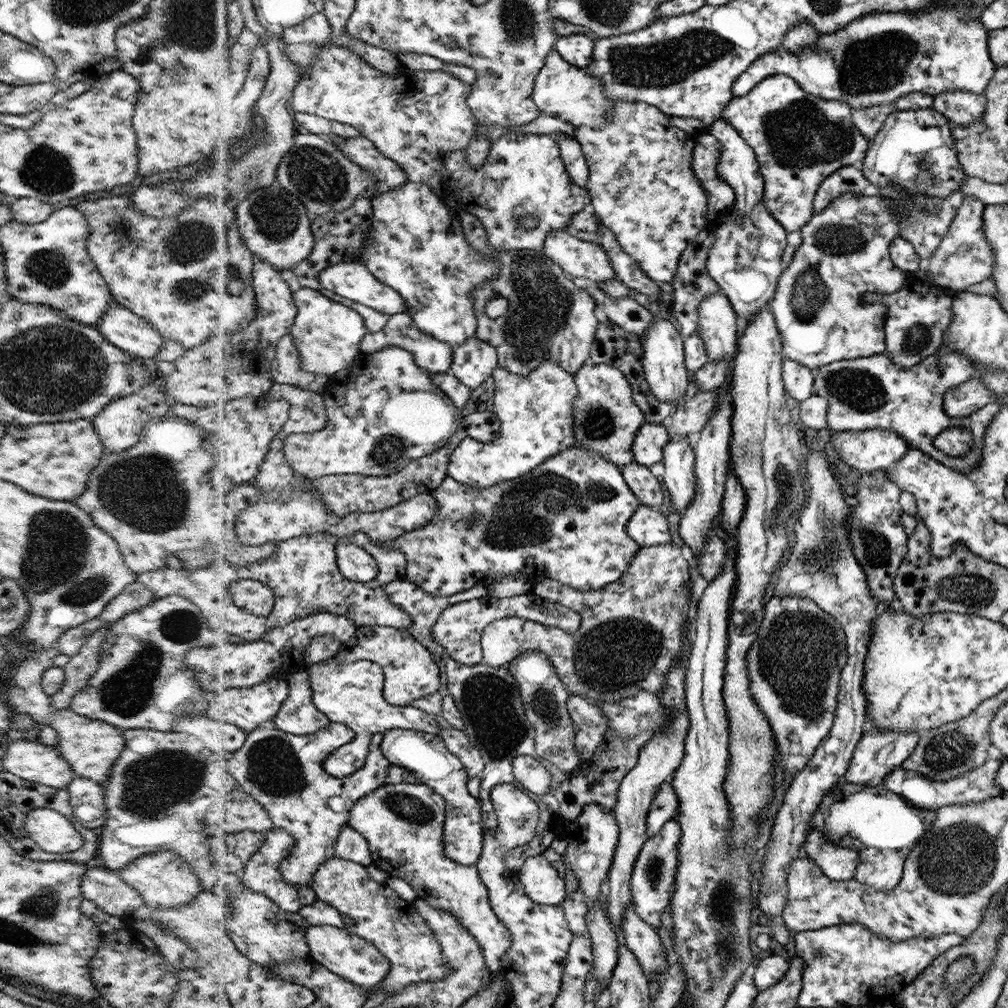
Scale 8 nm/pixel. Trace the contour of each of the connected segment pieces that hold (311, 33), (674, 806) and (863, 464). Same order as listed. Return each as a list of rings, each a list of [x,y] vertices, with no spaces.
[[[320,12],[314,14],[298,26],[287,29],[282,35],[286,44],[295,46],[296,44],[324,44],[332,38],[334,27],[328,15]]]
[[[670,781],[663,782],[652,799],[647,815],[648,836],[657,835],[670,820],[678,817],[680,800]]]
[[[892,430],[836,431],[832,436],[834,451],[846,464],[861,471],[885,471],[910,449],[908,442]]]

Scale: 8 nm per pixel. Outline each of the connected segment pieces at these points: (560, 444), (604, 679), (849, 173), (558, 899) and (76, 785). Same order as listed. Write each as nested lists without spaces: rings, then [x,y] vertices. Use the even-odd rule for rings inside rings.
[[[543,361],[538,369],[526,377],[498,368],[493,372],[493,378],[495,388],[491,411],[500,421],[500,435],[493,442],[479,443],[475,440],[465,440],[453,453],[449,467],[450,476],[474,488],[490,487],[496,483],[526,475],[534,467],[547,462],[552,456],[577,445],[572,411],[575,410],[575,400],[579,390],[571,373],[563,370],[553,361]]]
[[[674,543],[658,544],[641,547],[638,554],[632,558],[623,578],[602,589],[582,592],[551,579],[534,583],[530,592],[579,612],[582,616],[580,628],[572,634],[572,632],[566,632],[564,628],[540,624],[540,621],[526,620],[519,616],[507,616],[495,620],[483,631],[483,660],[481,662],[496,668],[505,667],[522,652],[528,650],[544,652],[555,665],[556,672],[559,673],[567,692],[582,695],[594,704],[600,701],[620,701],[636,696],[640,691],[660,691],[666,684],[664,678],[668,676],[670,668],[682,656],[684,644],[688,644],[686,620],[694,621],[693,617],[688,618],[692,612],[695,612],[693,609],[696,609],[690,601],[692,593],[688,589],[691,582],[690,568],[688,560],[682,556],[680,547]]]
[[[846,166],[840,171],[832,172],[820,184],[820,188],[815,195],[815,212],[822,212],[824,208],[828,208],[836,198],[846,192],[874,195],[878,193],[878,190],[868,181],[861,169],[857,169],[855,166]]]
[[[543,855],[526,859],[518,871],[520,882],[524,884],[524,892],[527,892],[536,904],[562,904],[564,880]]]
[[[72,776],[66,791],[69,794],[70,807],[83,827],[94,830],[104,826],[107,811],[104,789],[92,780]]]

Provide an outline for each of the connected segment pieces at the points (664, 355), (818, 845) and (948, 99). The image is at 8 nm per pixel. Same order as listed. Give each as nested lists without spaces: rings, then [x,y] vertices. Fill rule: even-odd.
[[[653,316],[651,326],[643,336],[643,369],[646,380],[651,385],[656,399],[668,401],[672,406],[684,399],[687,387],[690,386],[690,372],[686,366],[686,352],[682,348],[682,338],[672,320]]]
[[[818,828],[809,830],[804,844],[806,855],[813,858],[830,879],[854,879],[859,866],[859,853],[851,847],[828,843],[823,836]]]
[[[954,89],[934,96],[932,108],[944,113],[951,123],[968,125],[984,115],[987,104],[982,93]]]

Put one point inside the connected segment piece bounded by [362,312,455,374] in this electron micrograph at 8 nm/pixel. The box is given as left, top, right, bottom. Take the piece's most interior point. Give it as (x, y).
(438, 357)

